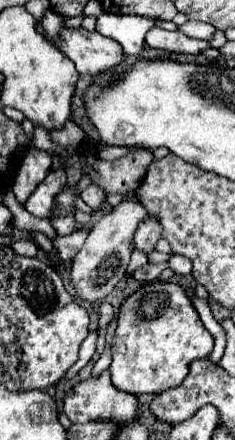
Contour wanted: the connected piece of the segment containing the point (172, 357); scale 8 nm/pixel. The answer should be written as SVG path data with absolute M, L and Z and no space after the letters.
M153 281L139 287L119 307L119 327L113 337L111 377L119 389L143 395L161 393L181 385L189 363L211 355L213 337L203 327L191 299L177 283Z

